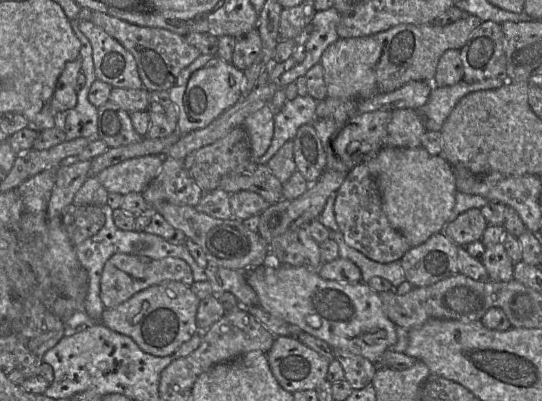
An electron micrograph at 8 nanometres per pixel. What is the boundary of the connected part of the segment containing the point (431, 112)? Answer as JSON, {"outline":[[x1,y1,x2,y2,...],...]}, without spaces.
{"outline":[[491,78,475,83,467,83,461,80,452,86,434,86,428,102,419,110,424,119,426,131,440,132,454,107,467,94,497,89,504,83,503,80]]}

